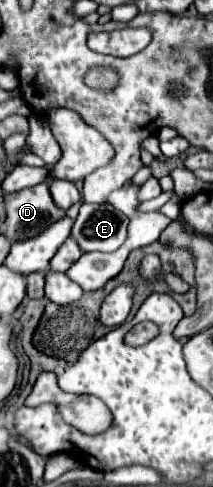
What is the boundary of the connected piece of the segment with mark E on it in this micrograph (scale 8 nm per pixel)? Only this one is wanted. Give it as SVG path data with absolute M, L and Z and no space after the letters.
M83 203L71 235L83 251L115 251L127 237L127 217L109 203Z

